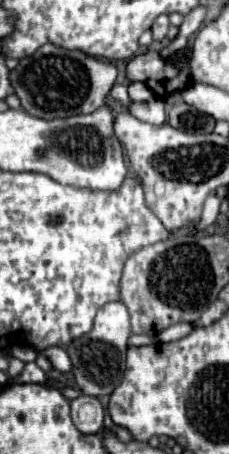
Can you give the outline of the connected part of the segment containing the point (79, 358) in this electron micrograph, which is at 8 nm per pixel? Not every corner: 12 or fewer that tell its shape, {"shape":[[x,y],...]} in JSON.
{"shape":[[122,302],[96,314],[68,346],[84,394],[110,396],[122,382],[130,314]]}

